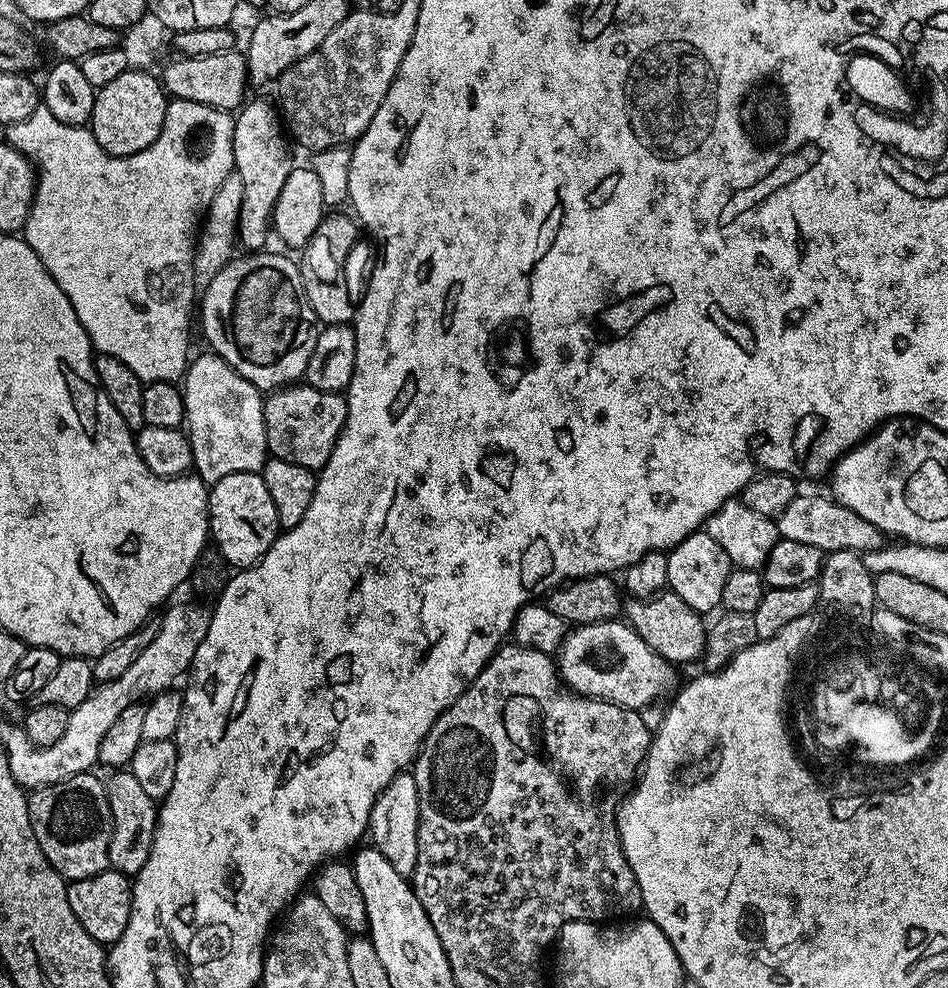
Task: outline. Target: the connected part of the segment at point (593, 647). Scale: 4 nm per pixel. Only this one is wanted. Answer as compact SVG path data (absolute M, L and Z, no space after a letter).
M620 618L573 627L560 646L558 671L561 681L580 696L593 696L595 700L609 700L637 710L649 707L659 696L667 697L677 687L677 669L650 650Z

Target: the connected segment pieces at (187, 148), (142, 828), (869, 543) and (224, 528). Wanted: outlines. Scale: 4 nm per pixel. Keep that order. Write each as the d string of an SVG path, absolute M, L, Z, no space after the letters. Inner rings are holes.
M175 98L169 99L166 118L162 122L162 130L158 138L146 150L129 156L112 156L92 137L87 127L78 124L63 124L50 114L46 107L38 107L30 118L22 118L22 122L7 125L7 143L17 148L34 166L36 173L36 193L32 199L32 209L28 220L22 229L22 238L38 254L42 266L62 286L62 294L70 298L70 306L74 306L74 314L78 314L78 322L86 330L93 349L99 354L110 354L110 358L118 358L118 362L126 362L130 370L134 370L136 377L144 384L154 382L176 382L183 377L185 368L190 361L188 354L188 315L193 315L194 305L198 300L198 281L194 278L194 258L196 257L196 241L198 239L198 225L203 221L210 202L214 202L214 194L218 194L218 186L226 182L226 178L236 167L234 162L234 116L231 111L222 108L211 108L202 102L186 102ZM196 128L208 128L208 141L204 144L200 156L192 156L192 135Z
M116 770L109 776L112 777L107 777L104 785L112 815L108 867L111 871L121 872L124 876L135 878L142 870L142 866L146 866L146 858L150 858L158 804L150 798L150 794L146 794L146 789L139 784L138 778L134 778L130 770Z
M797 494L794 502L790 502L790 506L786 506L786 510L782 510L782 514L775 517L776 528L781 537L790 542L802 542L805 546L818 546L818 550L822 550L825 554L838 550L850 550L863 554L885 547L886 537L883 532L878 530L878 526L870 526L870 522L866 522L866 518L858 518L858 514L854 514L846 506L842 506L838 501L829 498L827 495L824 496Z
M260 472L234 473L211 485L208 494L210 540L226 558L229 566L243 570L257 564L270 550L281 531L274 502L266 491Z

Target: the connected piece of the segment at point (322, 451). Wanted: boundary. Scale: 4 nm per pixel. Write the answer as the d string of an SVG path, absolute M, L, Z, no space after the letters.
M297 382L267 393L264 418L268 450L275 459L319 470L326 466L348 423L348 401L341 393L314 390L306 382Z

